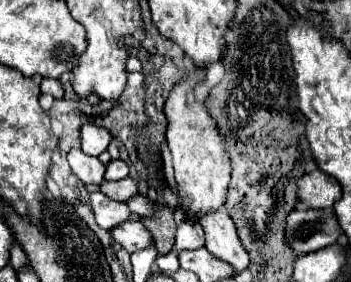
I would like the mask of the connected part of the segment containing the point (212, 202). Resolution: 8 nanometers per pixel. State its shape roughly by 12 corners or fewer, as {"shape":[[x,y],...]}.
{"shape":[[193,88],[165,102],[181,208],[201,218],[225,204],[225,140]]}

